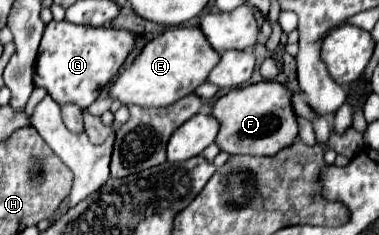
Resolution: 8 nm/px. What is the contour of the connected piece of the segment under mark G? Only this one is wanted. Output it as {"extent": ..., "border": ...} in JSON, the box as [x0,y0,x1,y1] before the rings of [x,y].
{"extent":[34,21,134,109],"border":[[[50,21],[44,29],[42,35],[42,43],[40,43],[40,51],[36,57],[36,69],[34,69],[34,87],[42,87],[48,91],[48,95],[58,103],[58,105],[66,105],[66,103],[74,103],[80,109],[86,109],[102,91],[102,87],[106,87],[112,77],[118,73],[118,69],[122,67],[122,63],[126,61],[128,53],[134,47],[134,35],[114,29],[114,27],[84,27],[84,25],[74,25],[70,21]]]}

